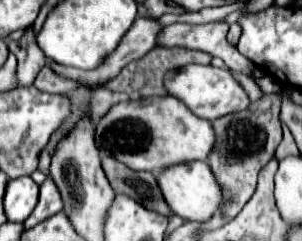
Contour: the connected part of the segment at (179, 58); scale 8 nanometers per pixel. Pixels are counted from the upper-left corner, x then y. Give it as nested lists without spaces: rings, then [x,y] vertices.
[[[177,46],[175,48],[155,48],[155,50],[149,50],[143,58],[129,62],[117,78],[113,78],[111,82],[105,84],[105,88],[115,90],[115,92],[125,92],[125,94],[129,94],[131,100],[149,98],[149,96],[163,96],[163,94],[167,94],[163,90],[163,74],[165,72],[177,70],[177,68],[187,66],[187,64],[209,64],[209,62],[211,62],[211,56],[205,52],[197,52],[197,50],[189,50],[189,48],[177,48]]]

